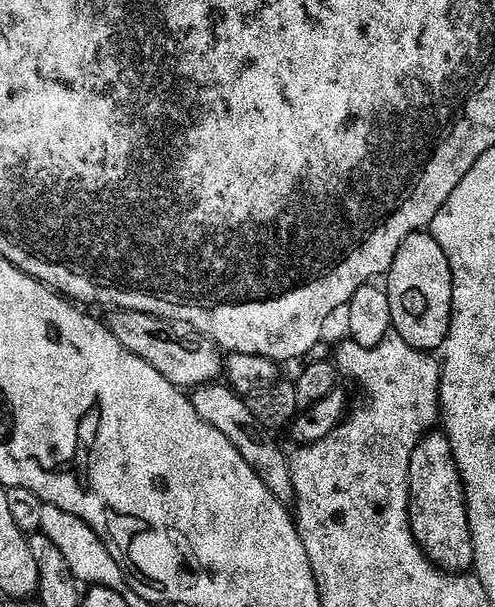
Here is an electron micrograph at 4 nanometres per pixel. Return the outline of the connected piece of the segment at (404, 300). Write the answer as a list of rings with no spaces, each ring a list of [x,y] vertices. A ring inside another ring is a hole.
[[[429,232],[408,235],[398,248],[396,259],[388,274],[390,289],[385,290],[390,304],[390,323],[397,336],[414,349],[438,351],[445,346],[450,333],[452,311],[452,271],[444,251]]]

